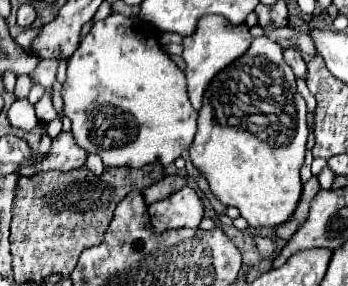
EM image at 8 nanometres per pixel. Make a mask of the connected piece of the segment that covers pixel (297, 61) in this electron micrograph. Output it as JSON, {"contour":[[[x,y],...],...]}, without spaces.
{"contour":[[[286,50],[284,52],[284,60],[286,60],[286,64],[294,70],[294,74],[296,74],[296,78],[302,78],[302,80],[306,80],[306,62],[304,62],[304,58],[302,58],[302,54],[298,52],[298,50]]]}

